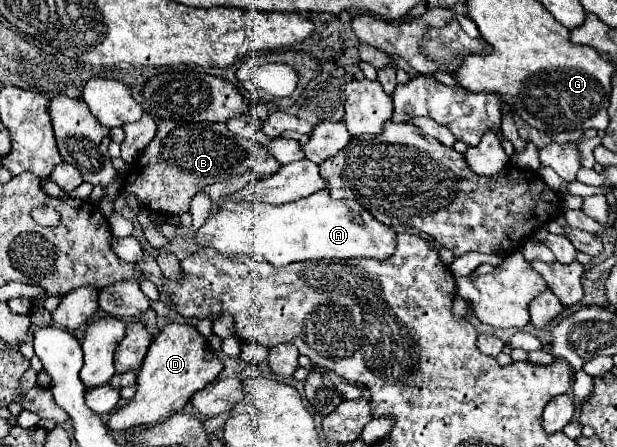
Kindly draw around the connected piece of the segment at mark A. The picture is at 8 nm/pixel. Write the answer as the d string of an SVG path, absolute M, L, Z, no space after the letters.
M329 190L311 194L297 202L273 206L267 202L225 200L221 210L211 214L197 230L199 246L215 248L225 256L257 256L281 268L301 260L323 258L389 258L395 250L395 232L375 220L353 200L333 200Z

